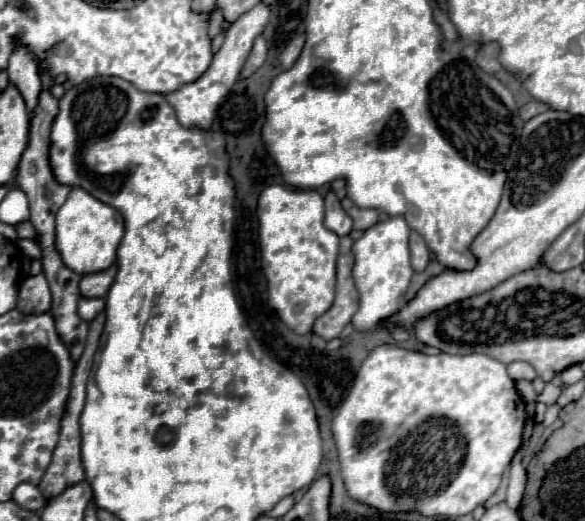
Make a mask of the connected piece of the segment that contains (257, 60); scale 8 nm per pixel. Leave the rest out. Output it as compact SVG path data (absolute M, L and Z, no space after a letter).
M258 36L258 40L254 42L254 48L252 48L252 52L250 52L250 56L248 56L244 68L242 68L240 80L250 78L250 76L252 76L252 74L262 66L264 58L266 58L266 40L264 40L262 36Z

